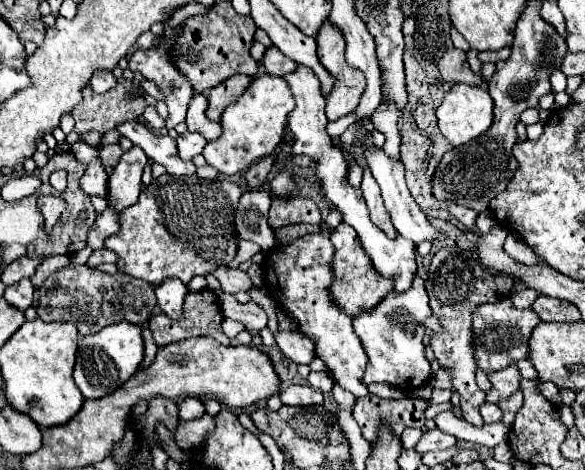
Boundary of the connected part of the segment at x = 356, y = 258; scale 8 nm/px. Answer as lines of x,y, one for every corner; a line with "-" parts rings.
340,224
334,234
332,234
332,244
336,248
334,254
334,282
332,282
332,296
336,300
336,304
340,304
348,316
356,316
356,312
360,310
368,310
372,308
376,302
380,302
392,288
394,282
386,276
380,276
374,268
372,268
372,260
370,256
364,252
362,244
356,242
356,232
352,226
348,224

